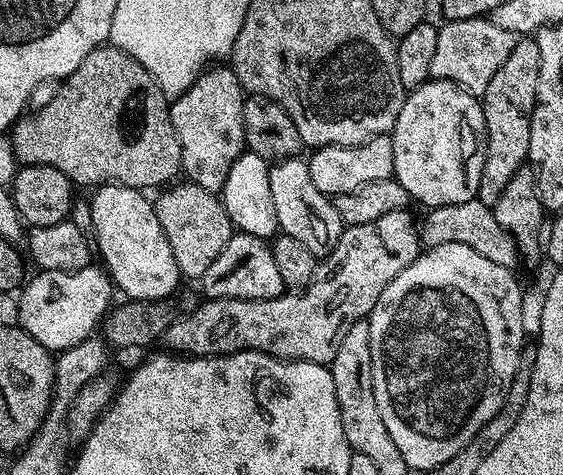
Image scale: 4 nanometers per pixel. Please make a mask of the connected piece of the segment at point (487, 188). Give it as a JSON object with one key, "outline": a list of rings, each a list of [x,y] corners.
{"outline":[[[517,39],[514,50],[502,62],[502,67],[490,78],[482,97],[484,106],[484,161],[482,178],[476,191],[476,199],[489,206],[498,202],[502,190],[510,186],[514,174],[525,167],[530,150],[530,118],[538,90],[538,46],[535,39]]]}

